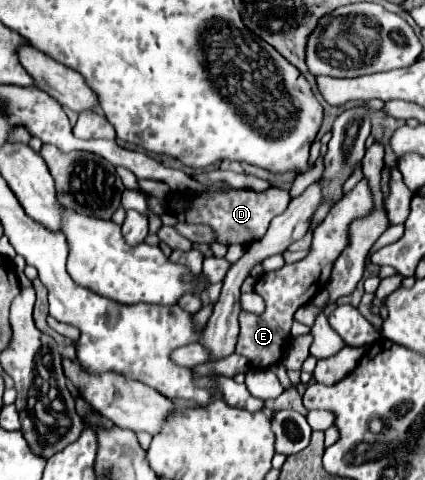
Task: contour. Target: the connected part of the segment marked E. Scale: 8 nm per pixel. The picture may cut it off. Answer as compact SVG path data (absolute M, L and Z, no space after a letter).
M363 178L361 182L355 184L353 190L349 190L345 194L345 198L341 202L337 202L331 208L325 222L313 230L313 244L311 244L309 254L303 260L299 260L295 264L285 264L281 270L259 276L253 290L263 298L265 310L261 314L251 314L245 310L239 312L241 332L239 332L239 342L237 342L237 354L245 356L251 366L271 368L273 364L281 362L285 348L289 344L289 330L291 330L293 314L297 312L297 308L309 304L313 300L313 296L327 286L335 260L349 244L351 222L357 218L369 216L371 210L373 210L373 192L371 192L367 180Z

